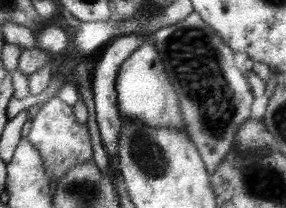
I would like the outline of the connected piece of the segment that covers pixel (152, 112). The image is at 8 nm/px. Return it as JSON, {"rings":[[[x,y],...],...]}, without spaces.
{"rings":[[[143,43],[128,59],[122,62],[116,78],[119,116],[154,128],[176,128],[185,131],[184,121],[178,109],[179,99],[171,86],[165,64],[154,45]]]}

